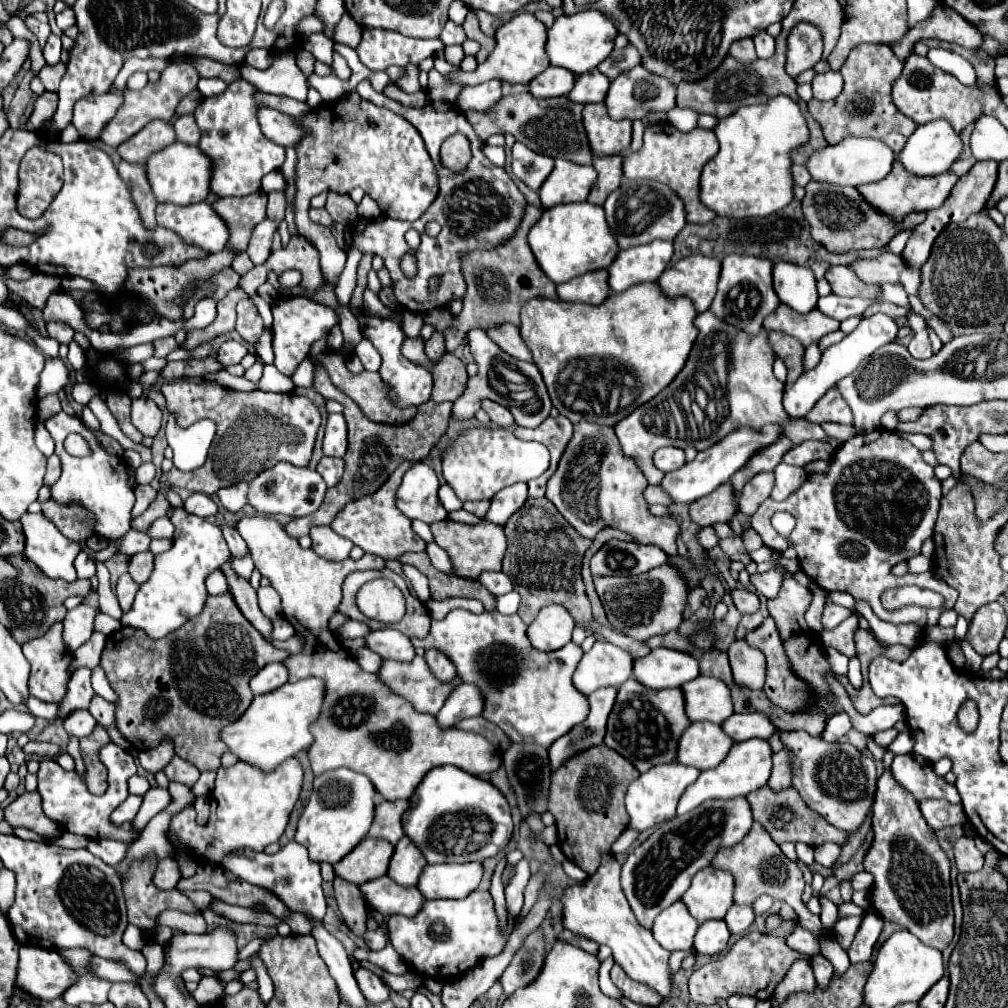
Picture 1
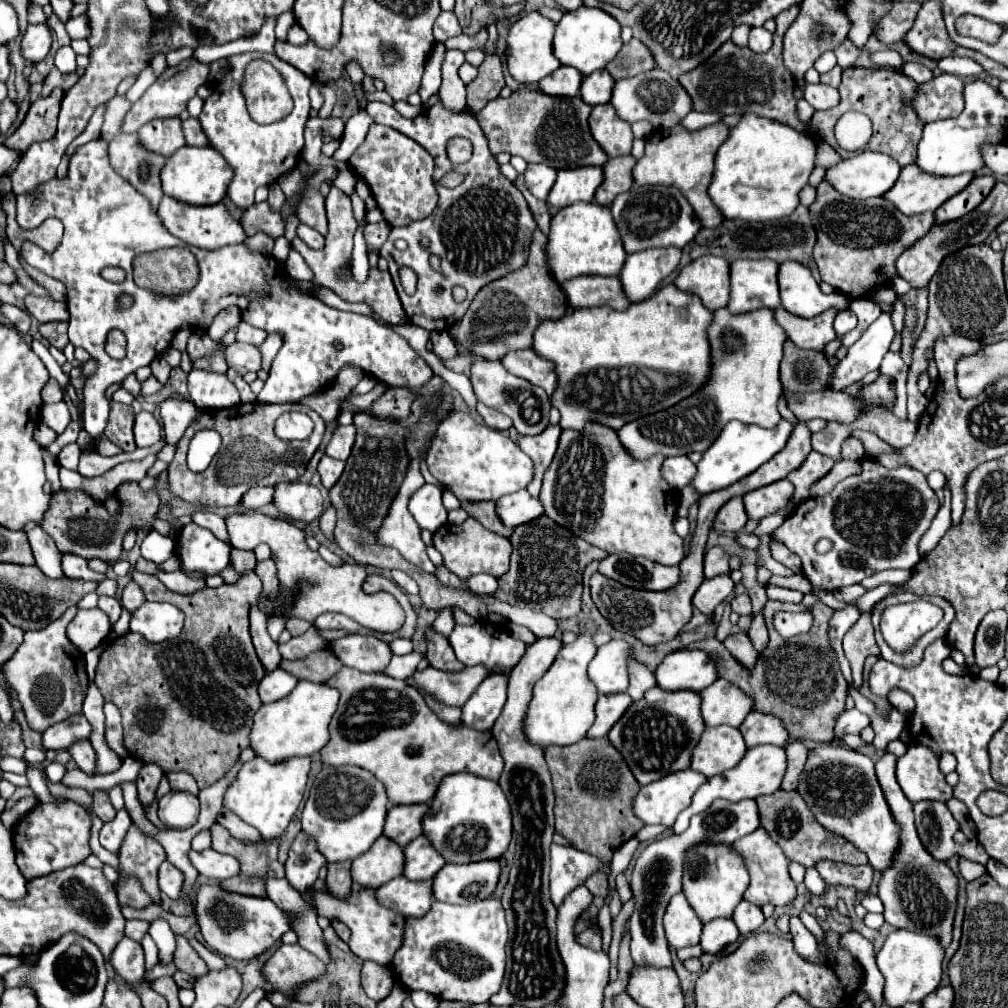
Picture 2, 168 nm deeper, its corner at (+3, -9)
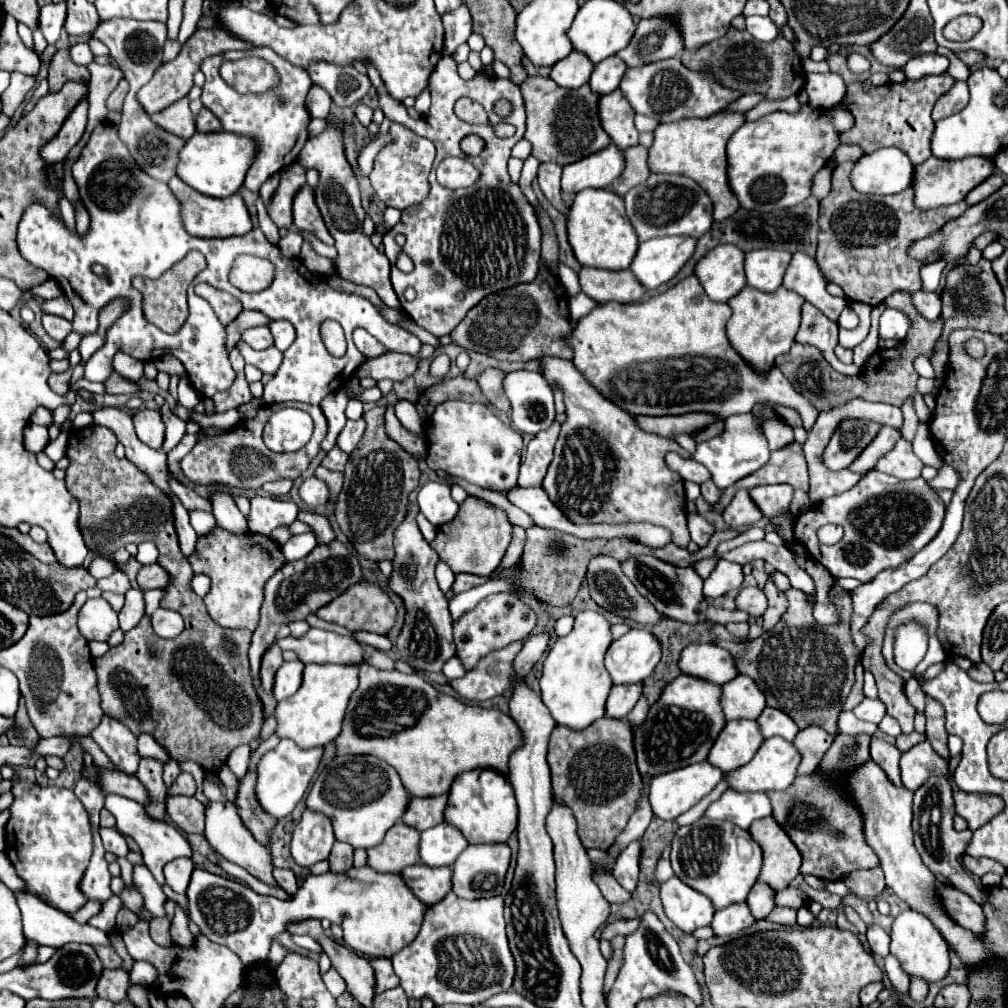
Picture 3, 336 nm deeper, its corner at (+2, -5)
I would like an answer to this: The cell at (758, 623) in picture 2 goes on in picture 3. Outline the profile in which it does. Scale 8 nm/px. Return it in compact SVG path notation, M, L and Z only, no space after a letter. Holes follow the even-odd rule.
M772 580L766 582L764 594L766 594L766 598L768 598L768 610L764 612L762 618L764 618L764 630L770 630L770 628L774 628L774 624L776 624L776 622L782 618L782 614L786 612L788 602L786 602L786 594L784 594L782 590L778 590Z

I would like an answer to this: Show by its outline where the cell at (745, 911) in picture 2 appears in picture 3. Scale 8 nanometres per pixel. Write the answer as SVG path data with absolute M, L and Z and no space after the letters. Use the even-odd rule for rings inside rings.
M756 882L756 884L754 884L754 888L752 888L750 894L748 894L746 904L750 906L752 916L754 916L756 920L762 920L762 918L766 918L766 916L772 912L772 908L776 906L774 894L776 894L774 888L766 886L764 882Z

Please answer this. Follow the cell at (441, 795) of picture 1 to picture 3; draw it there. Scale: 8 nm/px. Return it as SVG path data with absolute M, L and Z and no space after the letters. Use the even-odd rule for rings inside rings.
M474 768L460 774L450 788L450 798L444 816L448 824L462 830L470 844L506 842L516 830L518 822L518 808L510 780L492 768Z

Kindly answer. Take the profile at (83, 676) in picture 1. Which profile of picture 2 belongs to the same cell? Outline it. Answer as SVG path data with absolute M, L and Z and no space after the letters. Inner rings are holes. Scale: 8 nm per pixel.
M75 714L73 718L59 722L57 726L51 726L49 730L43 732L43 746L47 750L57 750L57 748L67 748L79 738L89 738L91 726L83 714Z

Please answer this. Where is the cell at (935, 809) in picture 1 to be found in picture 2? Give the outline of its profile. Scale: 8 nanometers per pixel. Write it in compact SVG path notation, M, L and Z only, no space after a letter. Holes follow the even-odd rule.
M917 802L915 824L923 846L937 860L947 860L957 854L979 864L989 862L987 852L977 840L969 840L967 844L953 842L953 834L959 830L959 824L943 802Z

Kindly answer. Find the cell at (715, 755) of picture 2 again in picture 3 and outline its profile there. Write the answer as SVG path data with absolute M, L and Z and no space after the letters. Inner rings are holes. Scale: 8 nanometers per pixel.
M732 720L716 738L708 760L722 772L732 772L750 762L764 738L756 720Z

